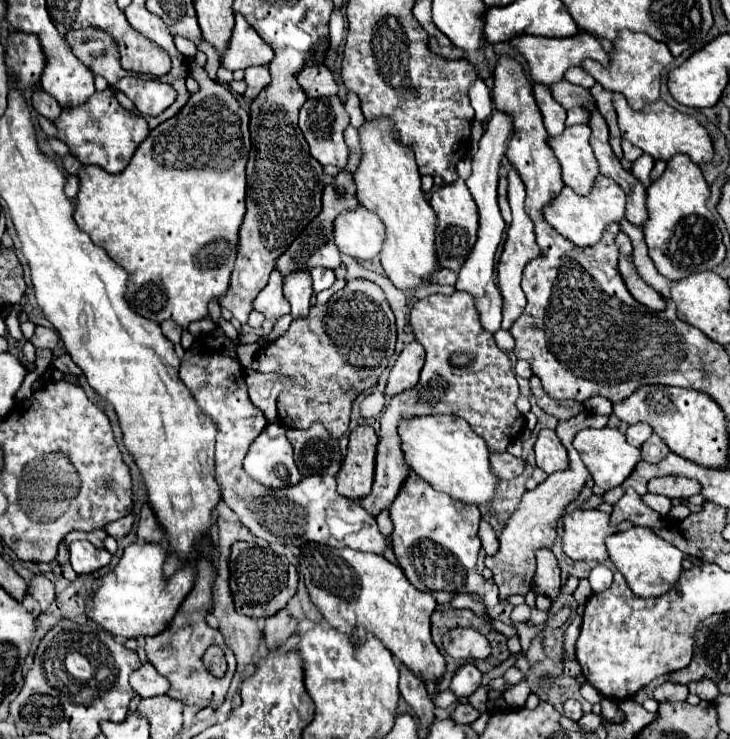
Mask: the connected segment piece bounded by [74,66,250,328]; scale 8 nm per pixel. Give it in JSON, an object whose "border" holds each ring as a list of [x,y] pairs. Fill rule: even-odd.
{"border":[[[190,66],[190,76],[200,84],[200,90],[192,94],[180,114],[148,134],[126,170],[116,176],[104,172],[100,166],[82,166],[78,170],[80,190],[74,208],[78,228],[128,272],[126,300],[130,308],[146,320],[174,320],[182,328],[194,320],[202,320],[208,314],[208,302],[228,290],[238,248],[238,228],[246,212],[244,168],[250,152],[248,112],[226,86],[210,80],[204,68]]]}

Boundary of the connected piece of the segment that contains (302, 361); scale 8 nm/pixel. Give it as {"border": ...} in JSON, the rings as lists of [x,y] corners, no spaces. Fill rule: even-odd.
{"border":[[[348,280],[348,284],[340,292],[336,292],[326,304],[314,304],[308,318],[294,320],[284,336],[280,336],[276,342],[266,344],[266,348],[260,350],[260,372],[280,372],[294,382],[294,388],[284,390],[278,398],[278,420],[286,428],[308,428],[314,422],[322,422],[332,436],[340,438],[348,430],[352,402],[362,390],[376,386],[378,376],[388,366],[388,360],[394,354],[394,344],[394,314],[386,302],[382,288],[370,280]]]}

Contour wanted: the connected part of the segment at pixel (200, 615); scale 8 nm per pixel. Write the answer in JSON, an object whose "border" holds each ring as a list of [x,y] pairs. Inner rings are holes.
{"border":[[[210,540],[202,542],[200,556],[196,560],[198,566],[196,566],[194,588],[190,590],[190,594],[186,596],[186,600],[178,608],[176,616],[172,618],[172,624],[164,632],[160,632],[158,636],[148,636],[146,638],[146,654],[148,654],[148,660],[158,668],[158,672],[170,682],[170,690],[166,692],[166,696],[172,696],[174,700],[180,700],[182,704],[194,704],[194,706],[200,706],[200,708],[210,706],[210,708],[216,710],[224,702],[224,696],[228,692],[230,680],[232,680],[234,670],[236,670],[236,660],[234,660],[232,650],[224,644],[222,634],[218,630],[210,628],[204,622],[204,616],[212,608],[212,584],[214,584],[214,578],[216,578],[216,566],[212,562],[214,552],[216,550],[214,550],[214,544]],[[212,644],[216,644],[224,650],[224,656],[226,656],[226,662],[228,662],[228,670],[222,678],[212,676],[204,668],[204,662],[202,662],[204,652]]]}

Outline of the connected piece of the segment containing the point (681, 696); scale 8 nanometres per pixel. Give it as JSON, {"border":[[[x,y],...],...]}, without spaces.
{"border":[[[664,682],[652,694],[654,694],[654,700],[658,702],[682,702],[688,696],[688,688],[684,684]]]}

